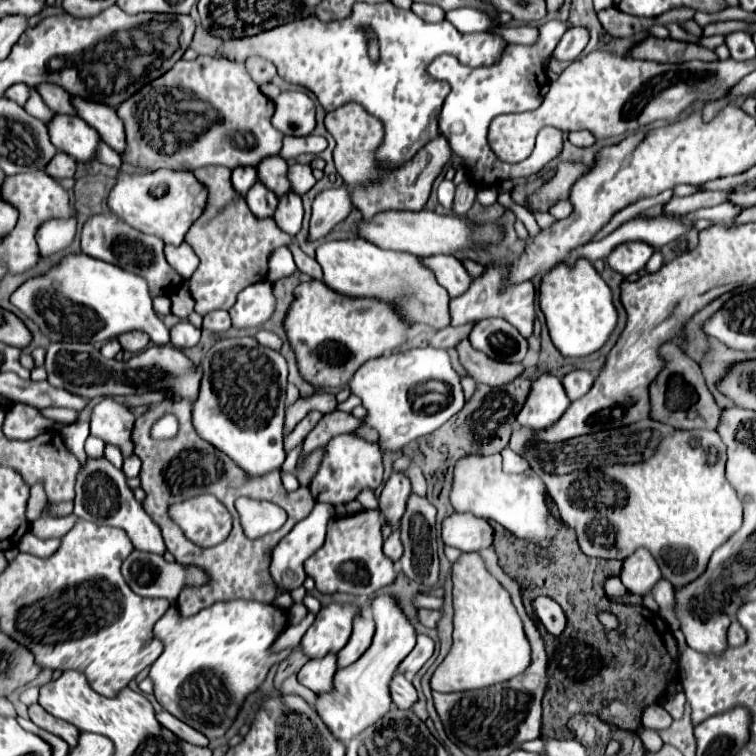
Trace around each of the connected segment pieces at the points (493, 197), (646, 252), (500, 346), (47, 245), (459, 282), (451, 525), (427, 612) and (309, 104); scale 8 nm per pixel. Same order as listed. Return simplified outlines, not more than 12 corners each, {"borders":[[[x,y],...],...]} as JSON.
{"borders":[[[495,185],[479,187],[477,201],[487,207],[497,201]],[[647,243],[617,247],[609,267],[629,277],[645,269],[653,255]],[[505,319],[479,321],[469,341],[505,363],[521,363],[527,339]],[[73,219],[43,223],[37,235],[41,257],[67,249],[75,239]],[[431,255],[423,263],[451,299],[473,283],[465,265],[453,255]],[[471,513],[443,521],[445,545],[481,551],[493,545],[493,529]],[[419,609],[425,627],[437,627],[443,613],[435,609]],[[281,91],[273,125],[283,135],[315,129],[315,103],[305,91]]]}

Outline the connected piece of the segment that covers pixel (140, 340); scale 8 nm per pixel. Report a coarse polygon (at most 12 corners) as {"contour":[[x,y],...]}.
{"contour":[[133,331],[117,337],[121,347],[129,353],[147,349],[149,335]]}

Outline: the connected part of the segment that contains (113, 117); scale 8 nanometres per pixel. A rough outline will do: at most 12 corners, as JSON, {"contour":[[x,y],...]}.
{"contour":[[75,99],[79,117],[119,155],[125,125],[115,109]]}

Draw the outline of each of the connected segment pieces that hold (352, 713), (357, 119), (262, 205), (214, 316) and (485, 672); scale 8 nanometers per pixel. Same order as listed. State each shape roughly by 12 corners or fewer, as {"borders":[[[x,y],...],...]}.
{"borders":[[[395,595],[371,603],[371,647],[315,711],[341,743],[389,709],[389,681],[415,647]],[[363,105],[325,117],[335,167],[365,221],[419,211],[451,157],[423,147],[403,171],[379,175],[383,125]],[[255,183],[247,205],[255,217],[273,217],[279,199],[273,191]],[[227,311],[203,317],[203,329],[223,333],[231,329]],[[483,557],[453,565],[453,647],[433,691],[525,673],[531,645]]]}

